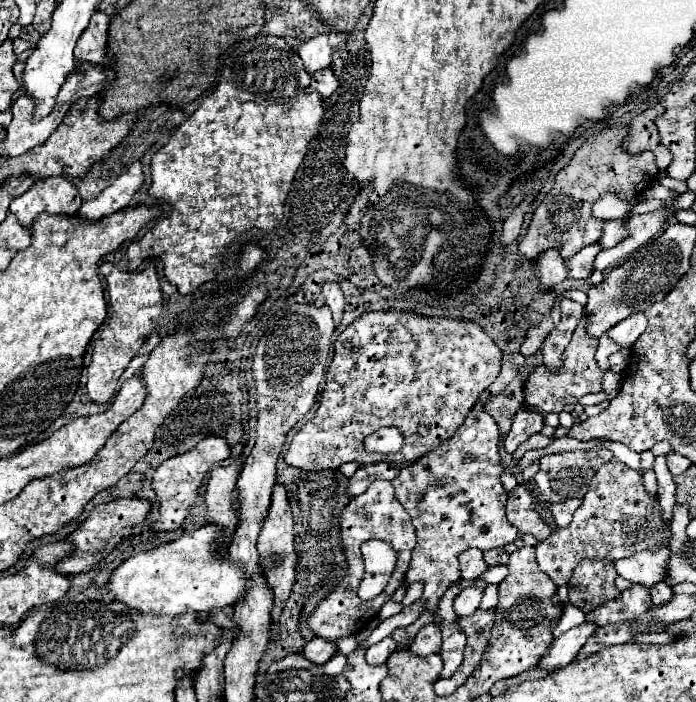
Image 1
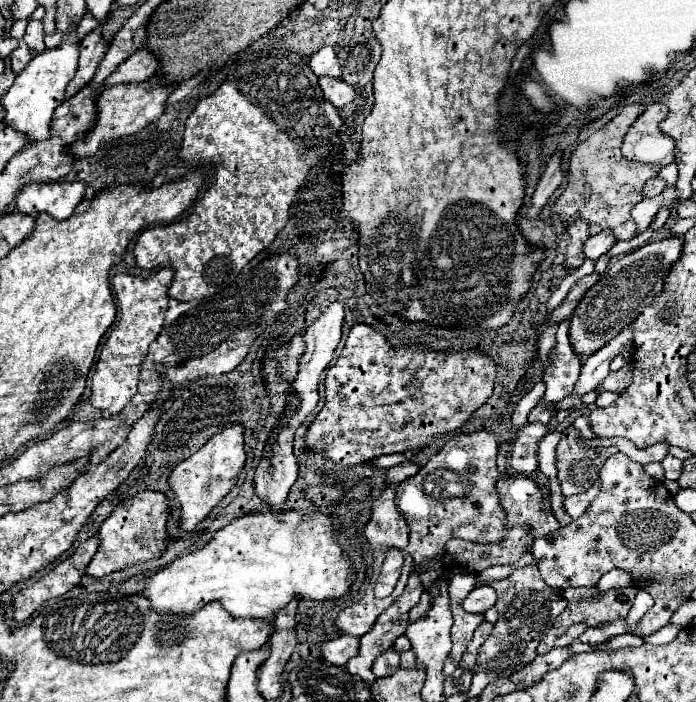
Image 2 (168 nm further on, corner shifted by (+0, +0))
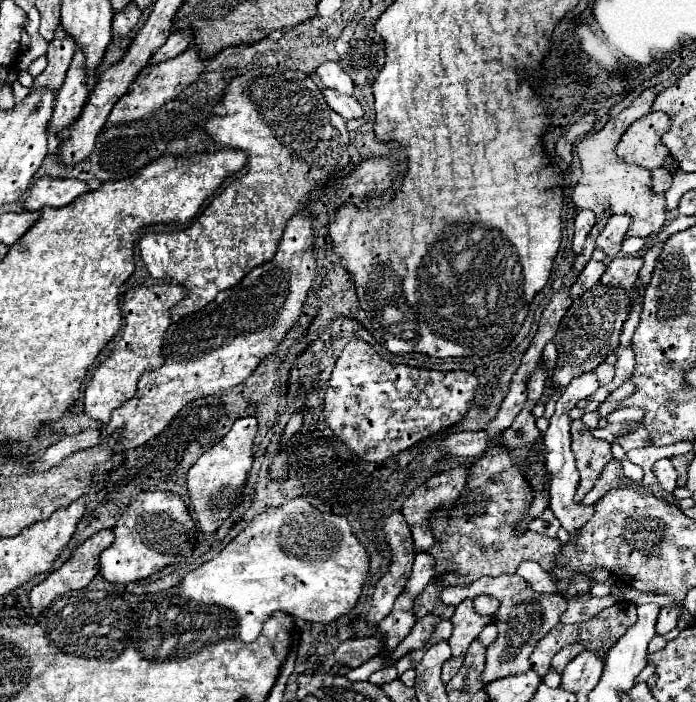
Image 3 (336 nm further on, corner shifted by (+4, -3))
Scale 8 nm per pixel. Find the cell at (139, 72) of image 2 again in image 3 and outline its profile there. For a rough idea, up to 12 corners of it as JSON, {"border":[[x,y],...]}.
{"border":[[173,30],[147,64],[175,58],[191,44],[189,30]]}

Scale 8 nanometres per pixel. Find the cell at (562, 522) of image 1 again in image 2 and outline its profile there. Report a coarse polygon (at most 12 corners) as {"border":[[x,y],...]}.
{"border":[[601,481],[585,493],[565,497],[565,511],[579,519],[597,497]]}

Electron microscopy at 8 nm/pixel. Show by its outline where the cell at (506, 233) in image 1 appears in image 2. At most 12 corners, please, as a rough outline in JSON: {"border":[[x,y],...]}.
{"border":[[561,151],[555,153],[533,193],[529,217],[537,217],[561,185]]}

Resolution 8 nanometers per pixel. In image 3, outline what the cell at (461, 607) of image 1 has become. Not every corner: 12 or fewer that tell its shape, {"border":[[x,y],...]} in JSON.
{"border":[[477,596],[473,600],[475,612],[493,616],[499,602],[491,596]]}

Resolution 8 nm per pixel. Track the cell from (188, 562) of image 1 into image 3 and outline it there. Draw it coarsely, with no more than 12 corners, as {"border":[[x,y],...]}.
{"border":[[295,498],[255,516],[175,596],[329,624],[369,556],[347,518]]}

